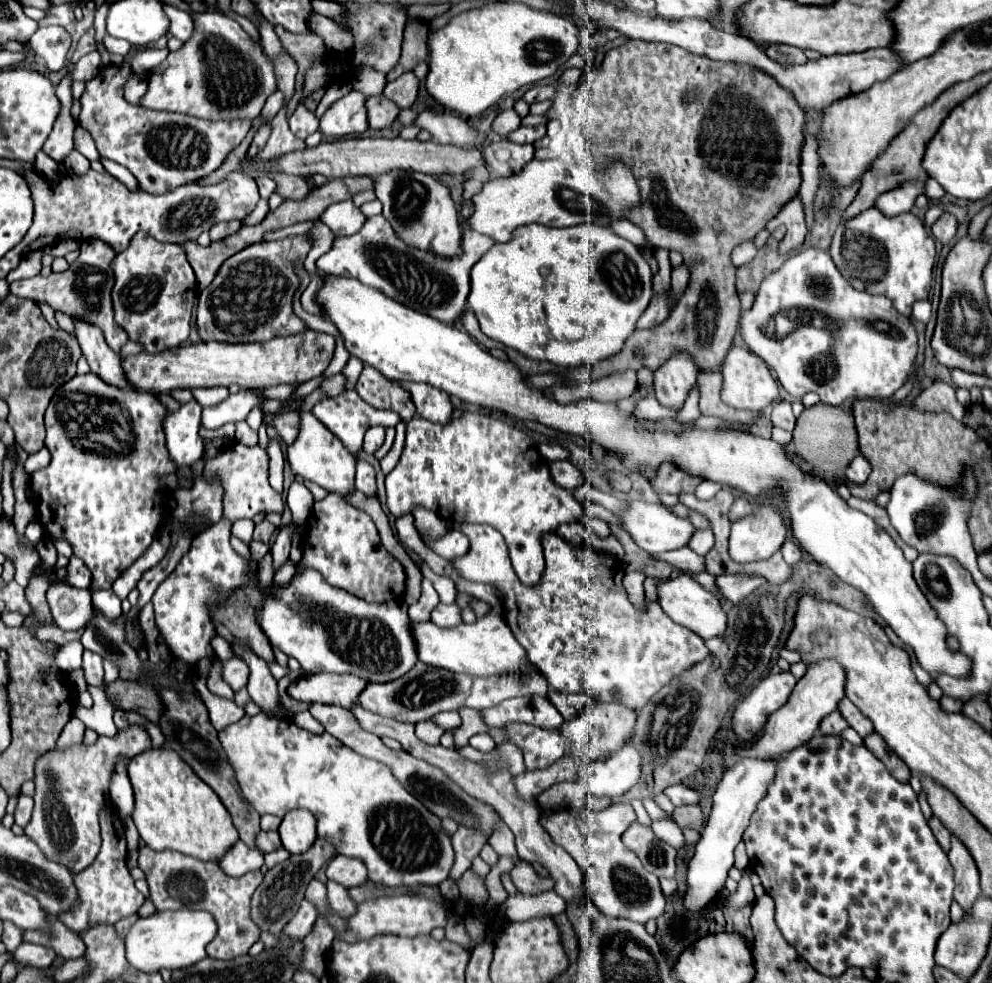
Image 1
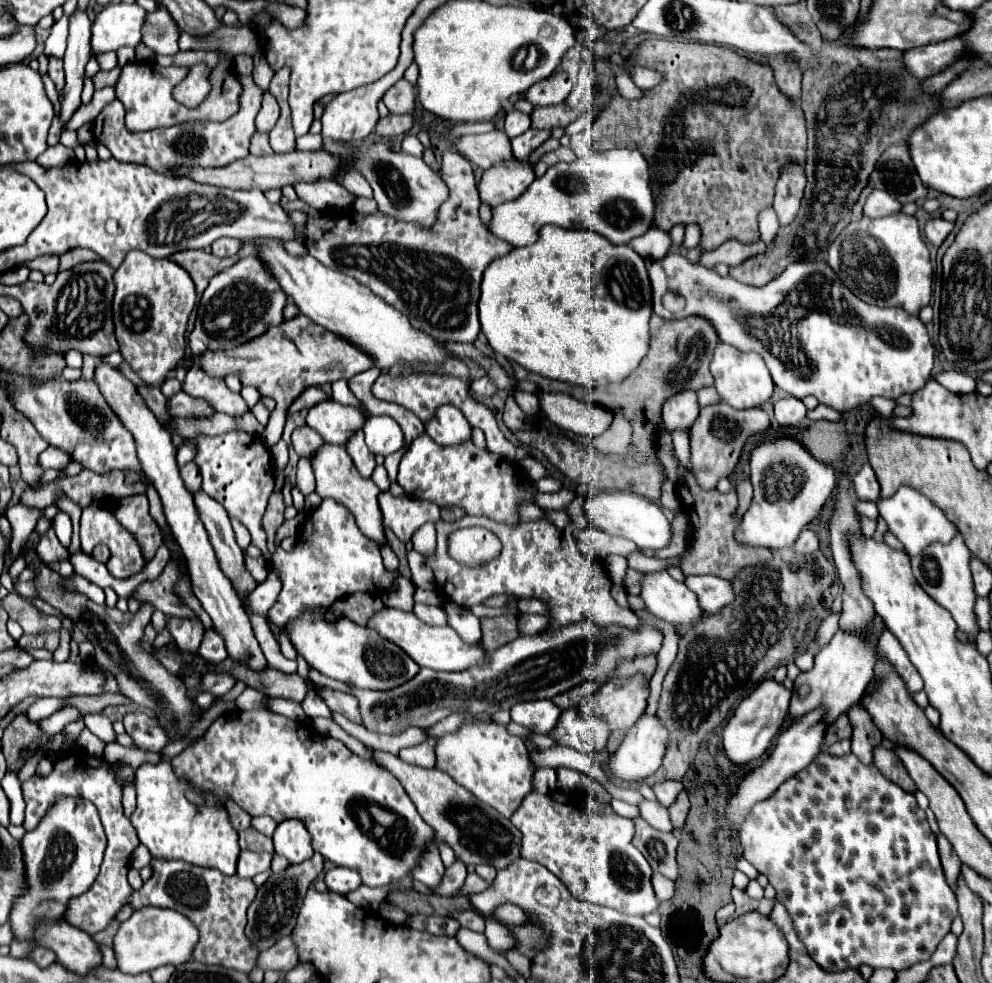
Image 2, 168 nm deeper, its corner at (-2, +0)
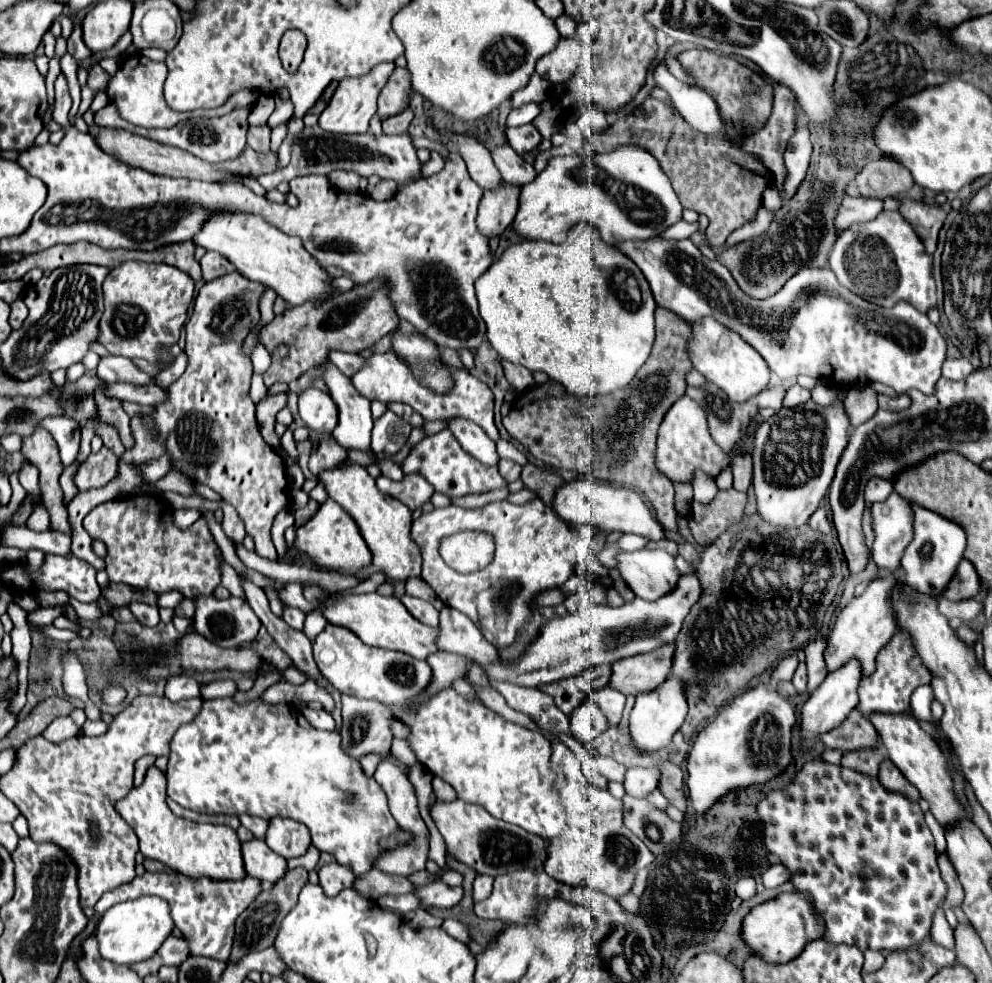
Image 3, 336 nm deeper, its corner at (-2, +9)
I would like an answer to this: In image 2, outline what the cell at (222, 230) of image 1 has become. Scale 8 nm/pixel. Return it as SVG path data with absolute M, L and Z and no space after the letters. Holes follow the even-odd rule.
M217 239L217 243L213 243L211 247L213 247L213 255L229 257L241 249L241 241L239 239Z

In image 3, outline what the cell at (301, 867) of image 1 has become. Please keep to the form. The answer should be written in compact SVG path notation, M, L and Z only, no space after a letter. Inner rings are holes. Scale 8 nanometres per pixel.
M305 868L287 870L287 874L275 884L273 890L265 890L255 898L255 902L237 918L235 940L233 940L233 950L231 950L229 962L239 962L247 952L265 950L265 948L273 946L273 940L277 936L277 930L279 930L285 914L289 914L289 910L293 910L293 906L297 904L297 896L305 884L307 884L307 870Z

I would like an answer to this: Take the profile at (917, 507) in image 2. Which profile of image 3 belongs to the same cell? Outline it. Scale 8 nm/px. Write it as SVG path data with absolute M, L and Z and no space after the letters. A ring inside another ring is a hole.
M893 492L885 502L871 506L871 526L875 542L871 558L881 572L895 572L899 568L905 546L913 538L913 516L909 500Z

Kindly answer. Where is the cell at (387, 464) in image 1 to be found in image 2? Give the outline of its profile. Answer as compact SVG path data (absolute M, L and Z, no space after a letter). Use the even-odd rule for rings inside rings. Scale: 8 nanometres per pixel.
M388 543L380 549L380 553L386 569L394 571L398 568L399 560Z

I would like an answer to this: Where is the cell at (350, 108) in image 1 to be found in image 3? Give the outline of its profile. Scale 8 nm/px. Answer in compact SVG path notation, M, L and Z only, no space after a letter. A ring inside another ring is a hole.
M377 64L369 74L359 78L345 78L339 82L329 106L323 110L319 118L319 126L323 130L329 130L331 134L365 134L369 130L369 122L377 112L377 96L381 92L381 86L387 84L387 78L391 76L395 64Z

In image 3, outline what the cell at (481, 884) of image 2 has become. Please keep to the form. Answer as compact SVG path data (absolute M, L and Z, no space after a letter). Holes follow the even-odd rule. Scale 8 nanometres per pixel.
M437 880L437 882L425 884L425 886L413 884L413 894L419 898L423 910L429 910L433 906L435 908L453 908L461 900L463 888L461 886L451 888L443 880Z

